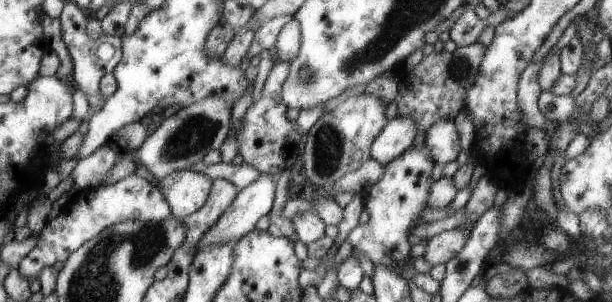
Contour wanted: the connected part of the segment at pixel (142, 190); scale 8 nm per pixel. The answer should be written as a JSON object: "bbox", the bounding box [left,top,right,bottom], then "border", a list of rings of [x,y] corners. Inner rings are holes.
{"bbox":[18,173,173,282],"border":[[[135,173],[112,185],[105,185],[105,187],[99,185],[88,191],[78,190],[67,199],[65,206],[61,208],[61,212],[58,215],[51,220],[45,221],[35,247],[20,259],[18,273],[28,282],[31,278],[38,277],[40,269],[45,266],[52,266],[53,263],[59,261],[64,262],[72,251],[75,251],[82,243],[85,243],[85,240],[91,239],[106,227],[131,219],[139,220],[140,222],[146,222],[147,220],[161,221],[167,216],[173,215],[170,213],[170,209],[161,192],[153,187],[145,176],[136,175]]]}

